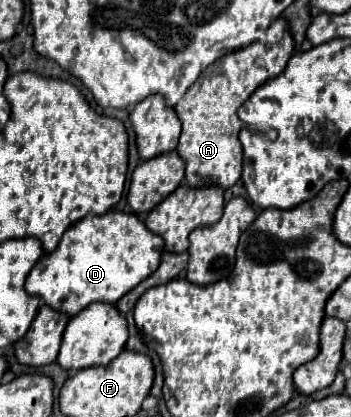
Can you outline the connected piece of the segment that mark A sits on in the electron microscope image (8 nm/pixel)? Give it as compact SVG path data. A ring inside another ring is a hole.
M278 18L266 30L262 40L256 40L252 46L242 50L234 50L222 56L218 62L210 64L204 74L190 86L184 94L182 102L174 106L180 122L182 136L176 152L186 164L186 184L190 188L208 188L216 186L228 190L236 184L242 174L242 144L238 140L238 132L242 122L236 116L236 110L250 98L250 94L262 86L266 80L278 76L288 58L292 56L294 40L286 28L284 18Z

